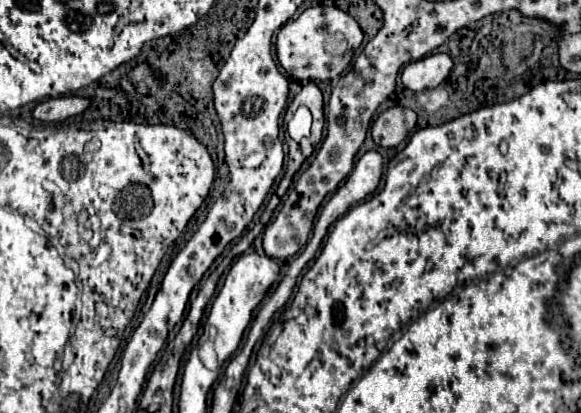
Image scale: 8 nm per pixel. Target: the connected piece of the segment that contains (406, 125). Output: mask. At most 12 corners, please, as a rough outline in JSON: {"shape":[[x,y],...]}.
{"shape":[[391,107],[375,119],[373,141],[397,147],[413,131],[415,111]]}

